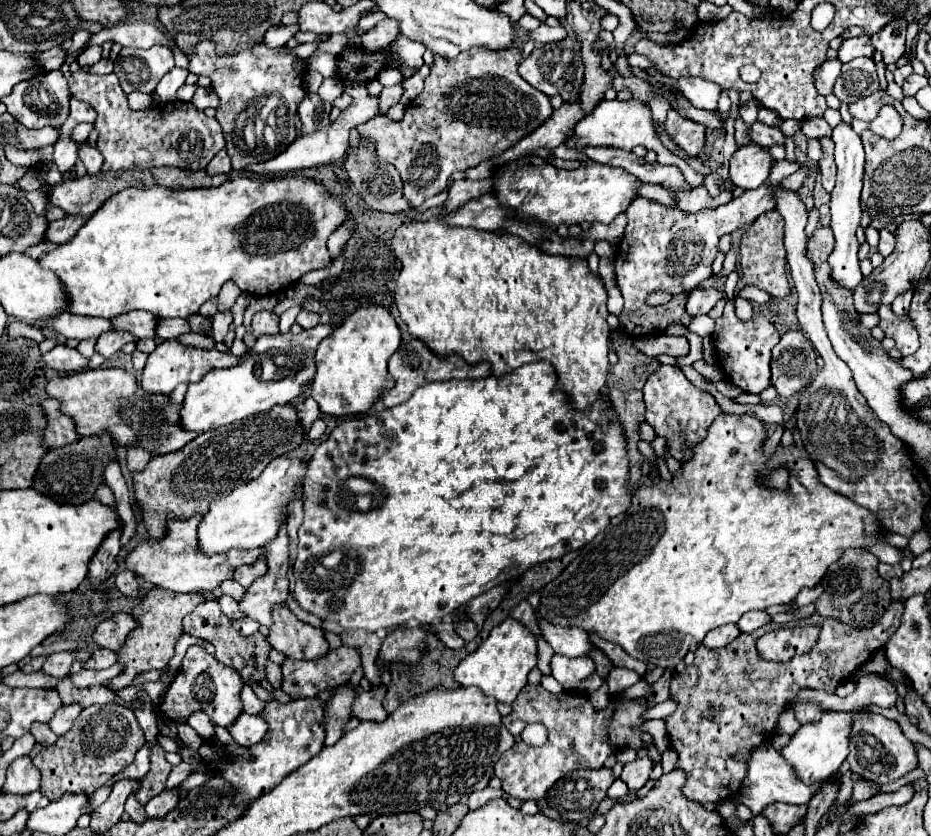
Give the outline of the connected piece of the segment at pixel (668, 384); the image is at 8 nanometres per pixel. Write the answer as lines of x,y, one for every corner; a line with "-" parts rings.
660,364
644,384
644,404
646,404
646,422
656,430
658,436
664,436
670,444
670,454
684,462
690,458
690,452
684,452
688,446
700,442
712,424
712,420
722,412
718,402
704,390
696,388
680,368

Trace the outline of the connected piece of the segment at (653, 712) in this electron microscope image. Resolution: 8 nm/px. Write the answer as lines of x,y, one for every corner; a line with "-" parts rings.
668,698
668,700
652,706
652,708
644,714
644,718
646,718
646,720
652,720
652,718
668,718
674,710
676,710
676,702
674,702
672,698

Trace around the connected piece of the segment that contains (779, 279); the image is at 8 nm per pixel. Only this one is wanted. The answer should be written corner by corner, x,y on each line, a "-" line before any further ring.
768,210
750,224
750,228
742,234
742,242
740,242
742,282
746,286
756,286
768,292
772,298
790,296
790,284
786,274
786,250
782,238
784,238
784,220
774,210

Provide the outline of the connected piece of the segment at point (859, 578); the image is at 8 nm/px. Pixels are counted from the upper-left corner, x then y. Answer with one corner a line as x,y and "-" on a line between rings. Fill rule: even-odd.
848,548
844,550
842,558
832,564
822,580
824,594
814,602
816,612
824,618
836,618
840,622
846,622
848,626
856,630
872,628
888,610
890,598
890,586
884,578
880,578
878,570
878,558
872,556
864,548

